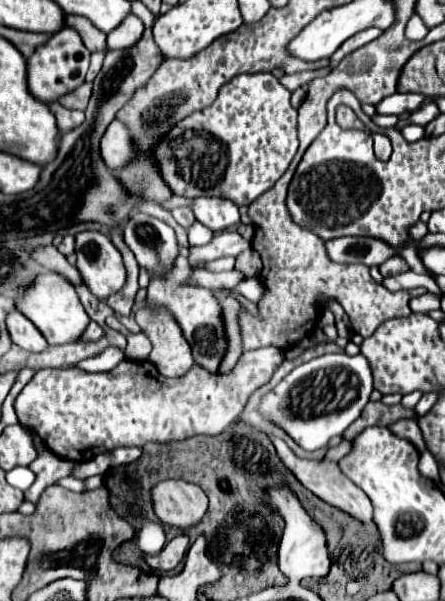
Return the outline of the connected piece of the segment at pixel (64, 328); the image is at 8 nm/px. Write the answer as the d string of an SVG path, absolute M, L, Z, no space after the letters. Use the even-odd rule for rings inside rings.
M50 271L38 275L34 287L16 299L16 307L40 329L40 333L46 337L50 345L84 343L82 335L90 323L90 317L84 311L72 283L68 283L62 275L50 273Z

